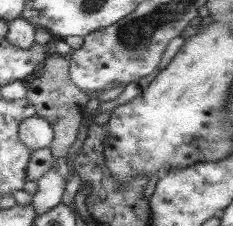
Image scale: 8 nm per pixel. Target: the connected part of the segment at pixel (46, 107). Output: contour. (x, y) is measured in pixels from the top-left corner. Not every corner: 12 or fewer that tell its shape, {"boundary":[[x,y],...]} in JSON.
{"boundary":[[50,55],[26,97],[55,129],[32,151],[28,181],[68,157],[90,96],[71,79],[69,57]]}

